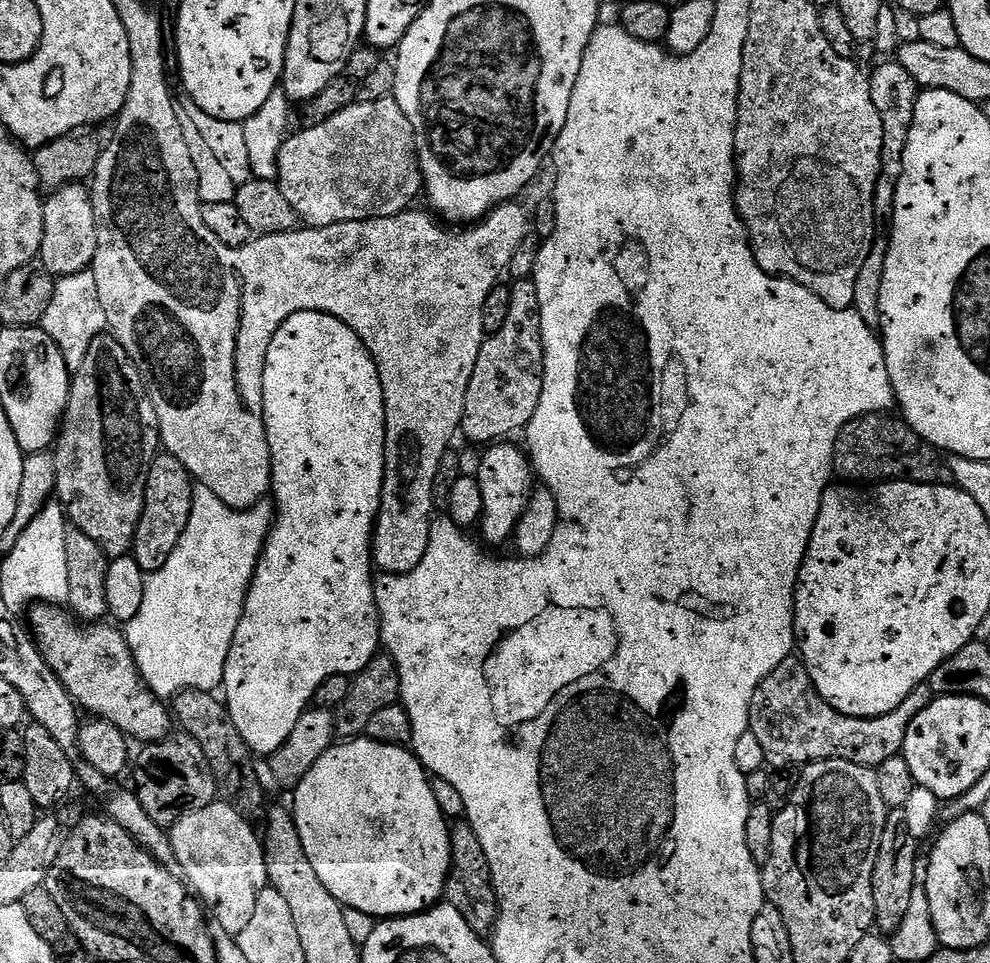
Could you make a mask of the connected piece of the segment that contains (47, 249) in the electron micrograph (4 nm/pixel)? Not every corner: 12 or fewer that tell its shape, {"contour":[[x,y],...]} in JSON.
{"contour":[[67,184],[44,201],[39,263],[87,272],[98,250],[92,193]]}

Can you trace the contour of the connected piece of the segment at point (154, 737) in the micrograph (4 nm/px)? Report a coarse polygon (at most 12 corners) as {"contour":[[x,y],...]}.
{"contour":[[33,604],[36,647],[85,713],[155,742],[173,713],[127,635]]}

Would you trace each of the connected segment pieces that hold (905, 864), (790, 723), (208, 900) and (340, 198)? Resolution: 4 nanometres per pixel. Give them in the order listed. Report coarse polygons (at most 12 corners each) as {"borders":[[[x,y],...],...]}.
{"borders":[[[889,811],[874,866],[875,927],[902,926],[918,887],[918,841]],[[803,660],[754,690],[748,726],[767,767],[875,766],[903,753],[930,706],[918,685],[890,714],[847,716]],[[227,802],[171,825],[183,879],[237,938],[269,887],[264,845]],[[392,96],[293,131],[275,179],[307,227],[390,218],[419,196]]]}

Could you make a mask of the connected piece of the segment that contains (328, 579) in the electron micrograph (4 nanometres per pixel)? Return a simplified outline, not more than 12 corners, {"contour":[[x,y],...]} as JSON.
{"contour":[[278,326],[276,518],[222,700],[257,757],[382,648],[386,402],[362,338]]}

